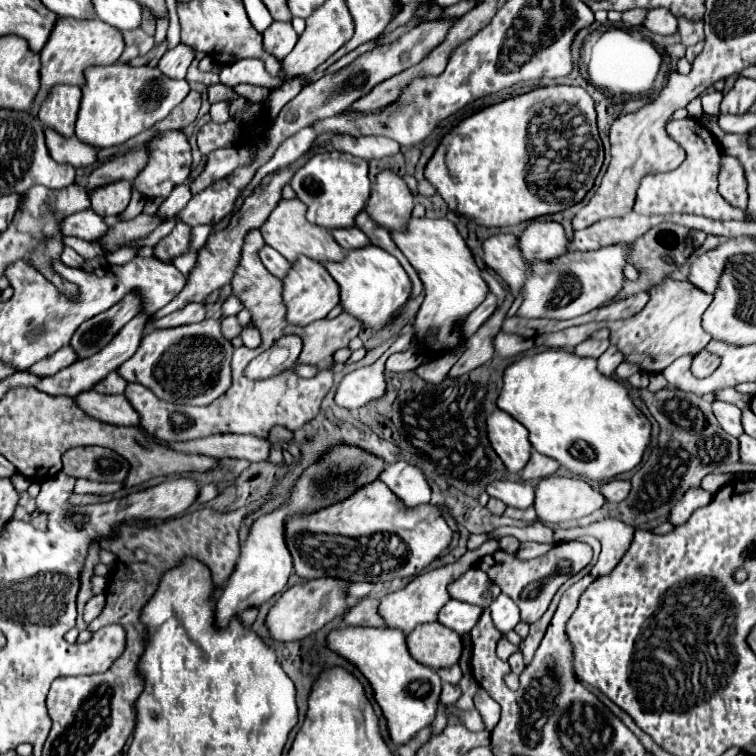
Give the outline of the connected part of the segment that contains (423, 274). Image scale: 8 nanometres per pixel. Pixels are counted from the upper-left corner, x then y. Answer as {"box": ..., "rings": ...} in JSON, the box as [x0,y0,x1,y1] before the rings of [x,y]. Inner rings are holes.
{"box":[392,218,490,360],"rings":[[[410,218],[408,230],[392,232],[392,240],[418,270],[418,276],[424,284],[424,302],[412,324],[414,338],[424,348],[424,354],[430,360],[454,352],[464,344],[462,326],[466,318],[476,306],[482,304],[482,300],[490,292],[472,250],[466,246],[464,238],[450,220]]]}

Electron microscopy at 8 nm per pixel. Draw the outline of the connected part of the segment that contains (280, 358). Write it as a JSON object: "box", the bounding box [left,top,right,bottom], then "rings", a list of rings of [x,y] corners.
{"box":[244,336,316,380],"rings":[[[282,336],[278,344],[258,354],[244,370],[244,374],[252,380],[272,378],[286,370],[292,370],[300,378],[312,378],[316,374],[314,366],[306,366],[298,362],[300,354],[300,338],[298,336]]]}

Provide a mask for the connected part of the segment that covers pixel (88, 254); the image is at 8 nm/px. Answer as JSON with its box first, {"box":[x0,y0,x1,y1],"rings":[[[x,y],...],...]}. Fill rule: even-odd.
{"box":[62,238,102,260],"rings":[[[62,238],[62,244],[74,248],[74,250],[76,250],[82,258],[86,258],[86,260],[90,260],[90,258],[102,254],[98,244],[88,244],[86,240],[80,240],[80,238]]]}

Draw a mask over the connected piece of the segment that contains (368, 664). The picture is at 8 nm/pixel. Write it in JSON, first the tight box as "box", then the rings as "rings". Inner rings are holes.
{"box":[328,626,440,746],"rings":[[[346,626],[328,634],[328,646],[356,664],[374,688],[374,696],[388,720],[390,738],[396,746],[408,744],[422,728],[430,726],[440,698],[440,676],[436,670],[418,664],[406,646],[406,634],[398,628]]]}

